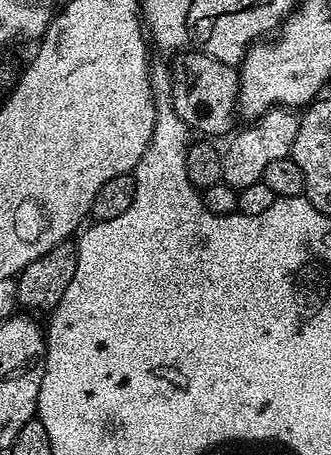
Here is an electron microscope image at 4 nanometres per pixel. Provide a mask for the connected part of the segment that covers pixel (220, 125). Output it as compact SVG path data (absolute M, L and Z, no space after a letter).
M192 53L173 72L173 104L175 113L183 117L185 124L194 132L205 137L228 136L234 130L233 115L238 114L237 94L239 93L239 71L229 67L215 57Z

